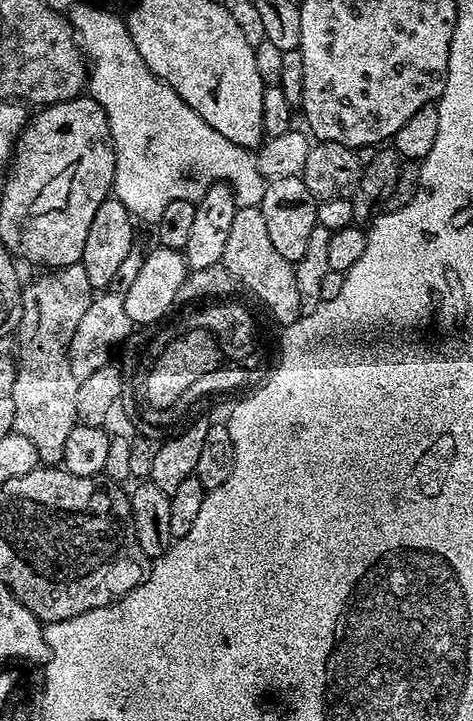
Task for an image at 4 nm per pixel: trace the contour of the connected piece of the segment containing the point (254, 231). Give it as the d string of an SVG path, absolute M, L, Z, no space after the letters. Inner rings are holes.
M258 206L237 207L234 222L230 225L230 234L226 237L226 250L222 263L236 280L237 285L244 287L245 284L268 307L269 314L280 323L280 326L287 326L300 319L302 313L293 261L282 258L282 254L278 254L278 249L270 242L270 234L266 231L266 218L262 218L262 210Z

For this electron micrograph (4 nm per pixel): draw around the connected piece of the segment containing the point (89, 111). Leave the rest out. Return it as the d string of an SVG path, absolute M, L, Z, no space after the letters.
M81 94L73 100L64 100L61 104L50 104L39 109L36 117L25 123L19 140L23 144L32 144L32 156L42 156L48 162L64 164L62 172L56 178L56 186L61 190L58 198L66 198L70 176L68 172L88 172L88 186L111 189L116 173L116 149L112 146L112 135L108 129L108 119L102 106L91 95Z

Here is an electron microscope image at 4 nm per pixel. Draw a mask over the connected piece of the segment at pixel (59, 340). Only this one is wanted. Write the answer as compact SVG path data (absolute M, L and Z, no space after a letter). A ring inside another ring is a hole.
M71 264L65 268L48 270L37 280L23 285L20 293L22 314L14 333L16 349L16 377L11 396L14 398L14 430L19 436L30 438L36 451L37 461L44 466L56 466L63 461L66 450L66 438L70 430L78 423L76 418L76 399L78 398L78 382L74 374L70 374L68 347L74 338L74 330L78 330L78 322L82 322L82 314L90 306L94 298L94 290L90 286L90 278L86 278L84 265Z

